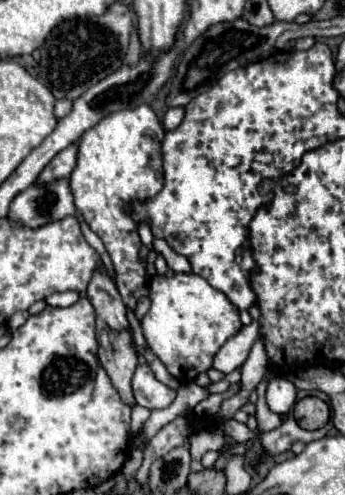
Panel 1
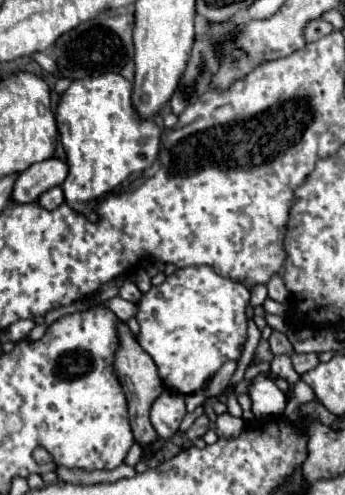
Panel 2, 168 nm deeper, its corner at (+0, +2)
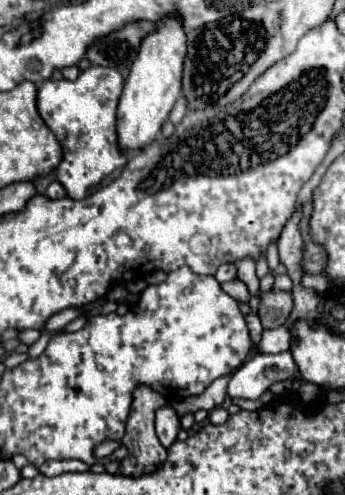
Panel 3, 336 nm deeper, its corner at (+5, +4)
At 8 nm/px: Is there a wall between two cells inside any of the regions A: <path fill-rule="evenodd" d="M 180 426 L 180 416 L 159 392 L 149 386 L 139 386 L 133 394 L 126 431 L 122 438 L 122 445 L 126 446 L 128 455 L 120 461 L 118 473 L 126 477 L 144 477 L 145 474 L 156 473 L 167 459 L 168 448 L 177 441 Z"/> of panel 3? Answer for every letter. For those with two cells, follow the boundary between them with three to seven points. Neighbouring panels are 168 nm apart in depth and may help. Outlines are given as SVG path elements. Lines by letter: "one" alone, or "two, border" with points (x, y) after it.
A: two, border (168, 404), (163, 405), (155, 413), (154, 420), (156, 436), (167, 449)

